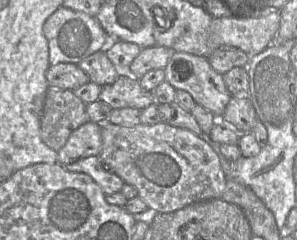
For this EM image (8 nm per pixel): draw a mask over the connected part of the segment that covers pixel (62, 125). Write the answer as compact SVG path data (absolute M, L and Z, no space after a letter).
M49 87L40 118L42 141L58 152L70 134L89 121L86 105L73 90Z

